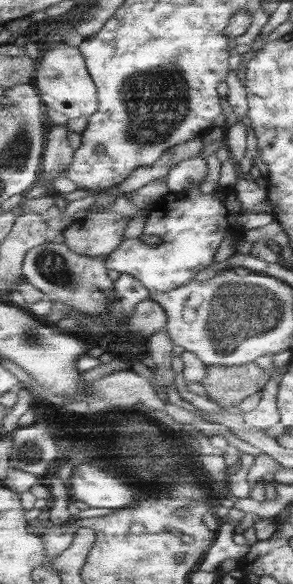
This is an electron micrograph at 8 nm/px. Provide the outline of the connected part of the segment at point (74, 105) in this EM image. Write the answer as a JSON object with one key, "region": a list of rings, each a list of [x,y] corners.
{"region":[[[60,44],[43,52],[34,77],[34,85],[39,89],[47,109],[54,109],[69,119],[89,118],[99,108],[97,85],[90,76],[86,61],[79,46]]]}

